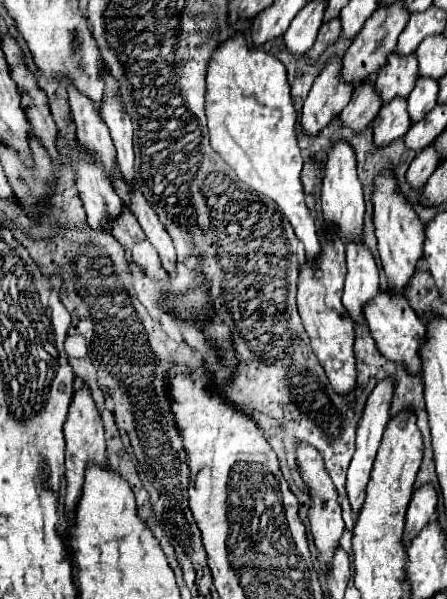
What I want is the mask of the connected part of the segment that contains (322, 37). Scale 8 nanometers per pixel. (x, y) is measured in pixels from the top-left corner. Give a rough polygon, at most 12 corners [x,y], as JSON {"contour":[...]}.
{"contour":[[340,18],[324,22],[306,56],[316,58],[340,36]]}

